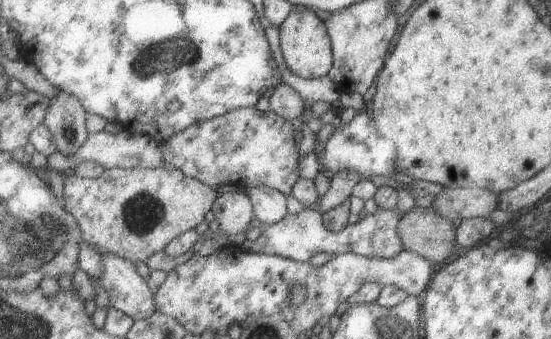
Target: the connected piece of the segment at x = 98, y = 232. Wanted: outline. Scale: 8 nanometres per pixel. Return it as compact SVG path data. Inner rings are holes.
M172 165L143 169L116 167L106 170L97 179L82 178L71 172L65 179L63 190L63 204L78 221L83 239L102 255L113 252L136 265L146 262L156 253L165 251L174 239L198 227L215 207L216 199L219 199L216 188L187 177Z

